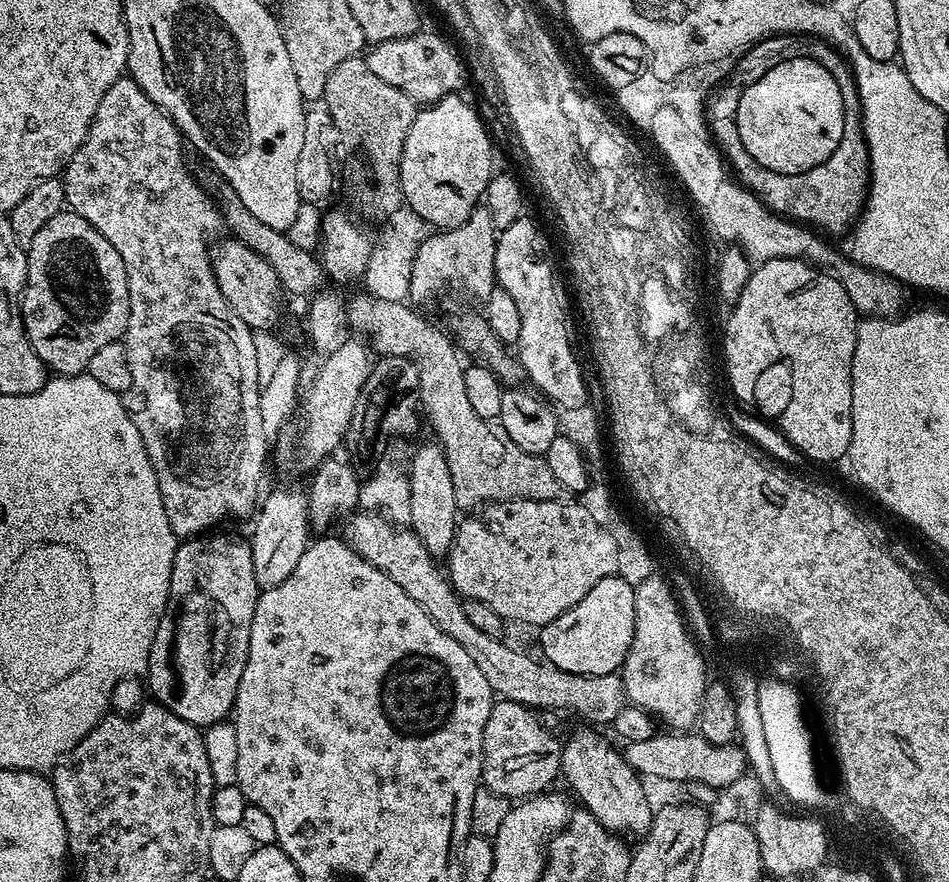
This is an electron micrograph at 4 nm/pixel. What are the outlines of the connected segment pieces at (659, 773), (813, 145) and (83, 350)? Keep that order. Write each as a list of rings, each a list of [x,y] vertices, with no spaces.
[[[660,732],[640,742],[627,743],[622,755],[643,777],[660,778],[670,782],[698,782],[721,788],[745,773],[747,756],[743,749],[725,748],[710,743],[698,732]]]
[[[799,54],[777,59],[756,81],[745,83],[743,88],[736,102],[734,135],[763,168],[782,174],[808,174],[819,164],[827,164],[837,155],[843,142],[843,102],[838,82],[834,82],[827,63],[819,64],[818,61]]]
[[[61,210],[56,215],[45,220],[39,228],[31,233],[32,245],[27,245],[28,253],[28,283],[26,285],[26,304],[32,308],[36,308],[36,312],[28,312],[26,316],[26,327],[29,339],[32,341],[36,353],[44,360],[45,365],[53,373],[61,376],[78,376],[87,369],[90,358],[94,358],[94,354],[98,354],[98,350],[102,350],[102,346],[106,346],[106,342],[114,342],[120,340],[124,335],[126,326],[128,325],[128,315],[130,314],[130,294],[128,293],[128,275],[126,274],[126,266],[122,262],[122,258],[118,254],[118,250],[114,250],[114,246],[102,235],[101,232],[77,212],[71,210]]]

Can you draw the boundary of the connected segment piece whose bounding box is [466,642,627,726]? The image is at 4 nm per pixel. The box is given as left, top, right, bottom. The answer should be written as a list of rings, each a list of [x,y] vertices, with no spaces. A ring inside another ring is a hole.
[[[500,642],[472,644],[472,648],[467,648],[466,652],[481,670],[483,677],[490,682],[493,693],[536,710],[568,710],[588,720],[587,723],[606,726],[617,717],[627,701],[624,683],[616,672],[610,675],[576,675]]]

